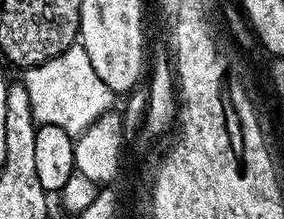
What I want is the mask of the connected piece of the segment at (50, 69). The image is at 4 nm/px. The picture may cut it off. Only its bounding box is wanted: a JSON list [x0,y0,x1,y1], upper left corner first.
[22,45,114,137]

